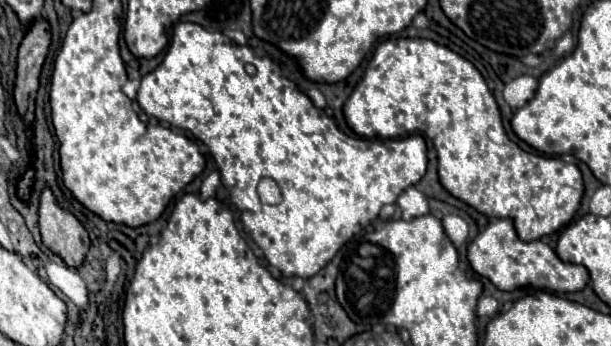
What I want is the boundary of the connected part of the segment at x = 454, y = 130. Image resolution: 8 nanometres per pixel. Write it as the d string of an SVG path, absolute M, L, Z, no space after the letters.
M390 37L388 41L382 41L374 51L372 61L368 63L364 79L348 97L344 115L348 125L358 135L368 139L406 137L410 133L428 135L434 141L438 153L440 183L454 197L472 205L484 215L514 219L516 233L522 241L534 241L544 235L556 233L570 223L580 207L580 199L584 193L580 169L574 163L562 161L560 157L542 157L536 153L528 153L514 141L510 141L502 127L498 103L480 71L468 59L430 39Z

